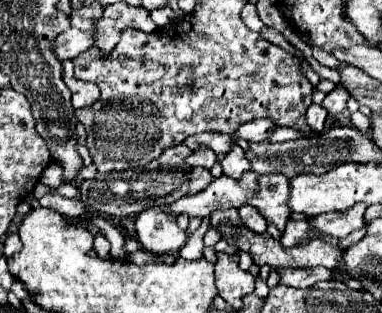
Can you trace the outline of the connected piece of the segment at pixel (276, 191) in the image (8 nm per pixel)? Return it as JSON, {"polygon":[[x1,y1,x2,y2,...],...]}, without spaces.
{"polygon":[[244,173,240,181,234,181,226,175,218,177,214,183,210,183,204,191,196,193,196,195,190,195,190,197,182,197,178,199,176,203,172,203,168,209,170,213,174,215,180,215,180,213,188,213,190,217,208,217,210,213,214,213,216,209,230,209,230,207,244,207,244,205,252,205,256,207,262,217,276,225,280,233,284,233,286,229,286,223,290,219,290,205,288,205,288,197,290,197,290,179,284,177,284,175,258,175,258,173]]}

